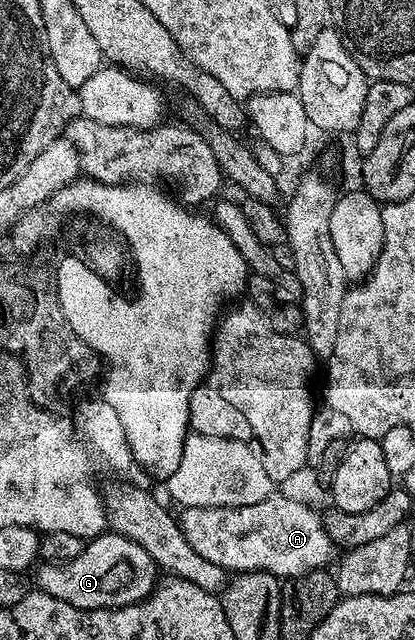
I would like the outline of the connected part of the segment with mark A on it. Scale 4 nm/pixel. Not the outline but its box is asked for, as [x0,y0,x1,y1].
[177,494,337,578]

